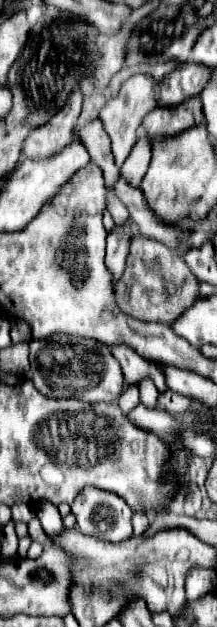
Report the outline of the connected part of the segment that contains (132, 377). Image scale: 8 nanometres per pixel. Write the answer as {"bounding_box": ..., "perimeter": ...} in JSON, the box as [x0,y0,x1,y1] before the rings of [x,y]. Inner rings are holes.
{"bounding_box":[112,345,168,392],"perimeter":[[[114,345],[112,353],[116,353],[120,365],[122,365],[122,373],[124,373],[124,381],[128,387],[138,385],[138,381],[142,381],[144,377],[150,377],[159,392],[168,390],[165,377],[160,373],[158,365],[154,361],[148,361],[144,357],[140,357],[134,349],[128,349],[128,345]]]}

